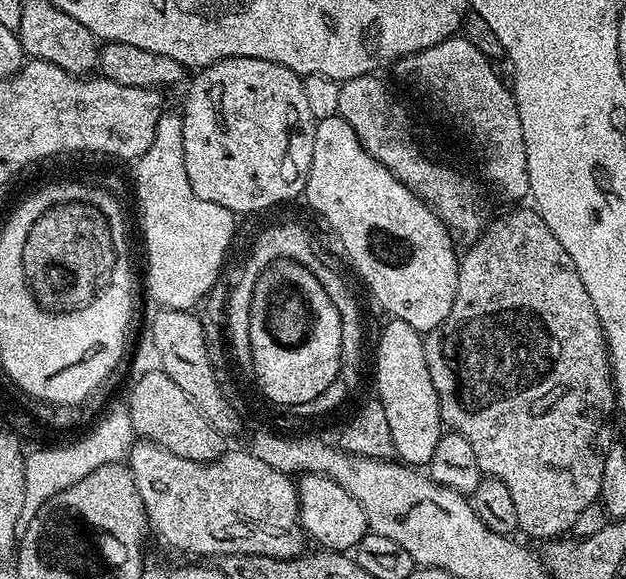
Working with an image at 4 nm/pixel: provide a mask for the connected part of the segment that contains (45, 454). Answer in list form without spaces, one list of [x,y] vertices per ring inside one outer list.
[[[122,400],[109,409],[110,406],[105,410],[101,420],[89,430],[91,433],[87,437],[82,437],[71,445],[50,445],[47,449],[38,449],[35,453],[25,454],[26,494],[24,495],[24,511],[20,511],[20,526],[24,527],[32,523],[38,508],[52,495],[72,487],[72,483],[84,479],[84,475],[88,475],[96,467],[121,462],[129,454],[130,446],[136,441],[130,406]]]

